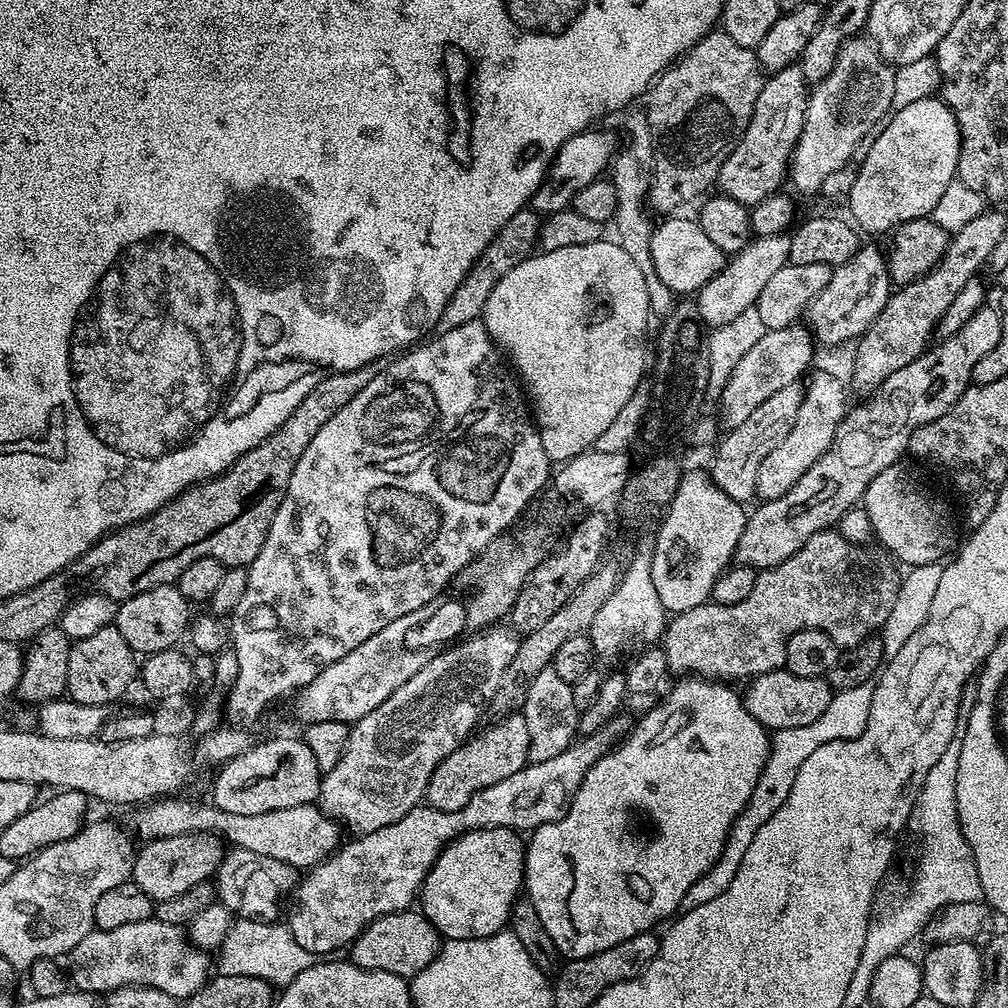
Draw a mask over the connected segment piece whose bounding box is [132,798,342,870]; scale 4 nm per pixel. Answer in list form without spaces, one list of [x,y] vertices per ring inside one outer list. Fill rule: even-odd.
[[[157,798],[135,809],[136,817],[132,824],[136,827],[135,835],[141,836],[141,841],[147,842],[158,838],[170,838],[178,834],[190,834],[191,832],[212,832],[221,840],[227,842],[233,848],[242,850],[254,850],[254,854],[266,854],[266,858],[278,858],[278,862],[286,862],[291,868],[307,870],[316,864],[322,863],[326,857],[339,849],[342,843],[342,828],[316,804],[303,804],[302,806],[290,806],[286,810],[270,810],[266,814],[230,814],[226,810],[217,808],[211,802],[195,804],[192,800],[172,800],[176,798]]]

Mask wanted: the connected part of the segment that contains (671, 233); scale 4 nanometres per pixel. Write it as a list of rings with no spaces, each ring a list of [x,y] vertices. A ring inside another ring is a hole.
[[[676,214],[671,218],[664,220],[655,225],[652,230],[652,241],[650,242],[650,258],[658,278],[673,294],[680,292],[689,292],[695,294],[699,292],[710,278],[714,278],[726,263],[726,253],[718,250],[710,238],[706,238],[702,226],[695,219],[687,220],[684,214]]]

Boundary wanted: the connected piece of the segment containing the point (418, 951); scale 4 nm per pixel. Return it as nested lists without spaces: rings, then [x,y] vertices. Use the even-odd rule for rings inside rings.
[[[405,910],[378,917],[350,945],[352,963],[366,970],[386,970],[411,978],[426,970],[440,952],[442,937],[436,927],[419,910]]]

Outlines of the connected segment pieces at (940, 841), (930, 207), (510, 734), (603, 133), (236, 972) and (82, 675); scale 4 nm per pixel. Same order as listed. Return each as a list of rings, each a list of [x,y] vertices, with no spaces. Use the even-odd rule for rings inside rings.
[[[957,726],[954,738],[950,738],[950,746],[946,746],[942,758],[934,766],[930,766],[930,774],[926,774],[926,782],[918,794],[916,804],[912,808],[910,821],[911,831],[920,835],[920,853],[916,856],[916,869],[912,872],[912,885],[905,896],[892,900],[884,909],[873,915],[866,930],[866,942],[862,946],[862,958],[858,962],[858,972],[869,974],[878,970],[878,966],[899,953],[907,940],[919,937],[928,919],[938,910],[946,906],[954,906],[954,902],[974,902],[984,895],[978,866],[974,862],[974,854],[966,842],[960,829],[958,818],[958,802],[956,801],[956,783],[958,782],[958,758],[962,758],[962,742],[964,729]]]
[[[927,96],[895,109],[875,133],[870,154],[855,169],[854,190],[846,201],[851,223],[864,234],[888,234],[900,224],[931,217],[946,186],[957,179],[959,153],[958,122],[943,99]]]
[[[524,715],[507,716],[505,720],[495,721],[487,726],[489,728],[485,732],[480,730],[469,736],[458,750],[454,750],[454,754],[450,754],[440,763],[438,770],[434,770],[428,783],[427,807],[447,812],[462,810],[462,806],[466,806],[466,802],[470,802],[470,798],[474,798],[474,794],[478,794],[478,790],[486,790],[486,786],[494,786],[494,782],[502,782],[502,778],[510,778],[510,774],[518,774],[518,770],[522,770],[528,763],[530,733],[526,731]]]
[[[591,128],[579,132],[556,150],[550,170],[547,169],[543,183],[540,184],[530,201],[535,211],[546,216],[560,212],[571,205],[573,196],[578,190],[582,190],[583,186],[588,186],[590,182],[599,179],[605,173],[619,149],[620,140],[617,133],[615,136],[610,130],[598,129]]]
[[[235,919],[226,936],[226,942],[218,950],[216,968],[221,976],[260,977],[273,986],[286,986],[303,970],[318,962],[318,958],[295,941],[289,925],[275,921]]]
[[[109,626],[90,634],[90,638],[82,638],[73,643],[70,650],[70,667],[66,669],[66,687],[68,687],[67,695],[78,703],[86,704],[104,704],[115,705],[115,700],[120,700],[128,692],[132,680],[138,676],[138,656],[133,652],[130,646],[126,646],[126,638],[122,638],[122,634],[118,634],[115,626]]]

